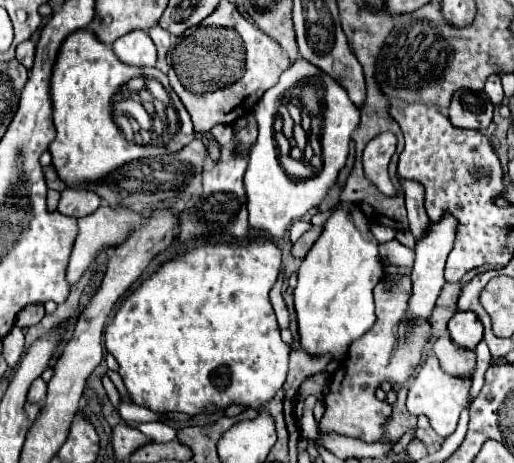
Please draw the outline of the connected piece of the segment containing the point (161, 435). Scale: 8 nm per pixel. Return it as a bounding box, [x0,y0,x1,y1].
[126,422,176,442]

